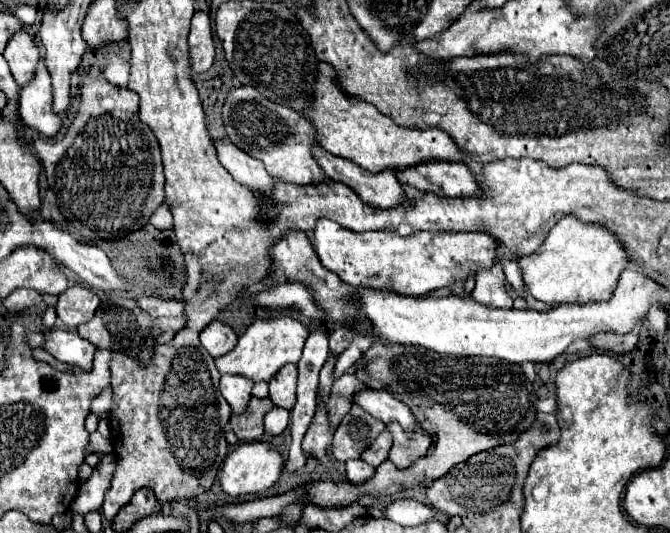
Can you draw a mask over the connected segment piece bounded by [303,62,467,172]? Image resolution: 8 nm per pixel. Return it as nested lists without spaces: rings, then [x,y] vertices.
[[[319,62],[319,84],[315,84],[315,108],[303,114],[313,120],[313,126],[317,128],[317,140],[327,152],[349,158],[369,172],[405,170],[427,160],[463,162],[467,158],[467,152],[463,152],[445,130],[397,126],[373,104],[343,92],[337,82],[335,68],[323,62]]]

